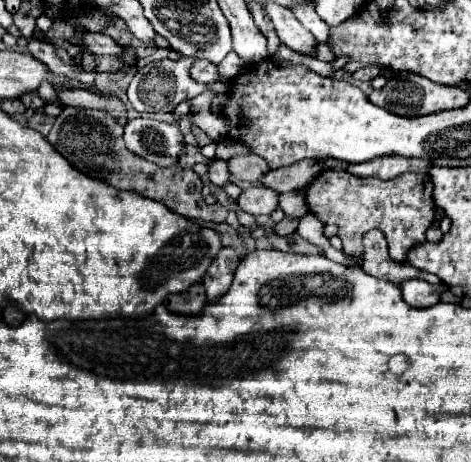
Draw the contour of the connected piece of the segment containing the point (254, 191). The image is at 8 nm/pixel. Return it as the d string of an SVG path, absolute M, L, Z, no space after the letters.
M250 186L242 190L236 202L244 212L252 216L260 216L260 214L272 214L272 210L276 210L278 196L280 194L276 190L270 190L266 186Z

